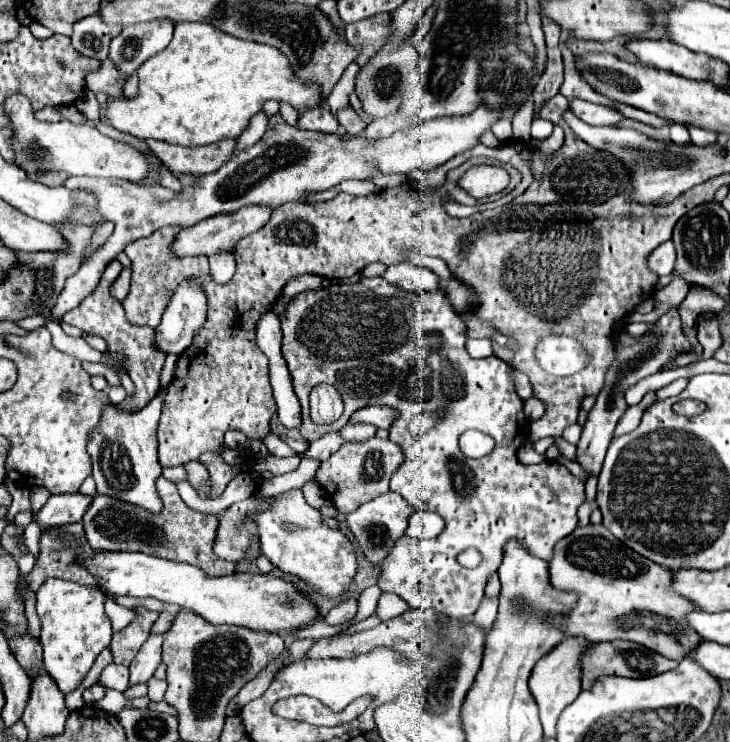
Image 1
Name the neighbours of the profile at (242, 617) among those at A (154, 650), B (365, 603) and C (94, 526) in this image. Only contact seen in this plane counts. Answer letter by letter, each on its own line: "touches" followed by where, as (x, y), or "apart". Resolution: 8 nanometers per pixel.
A: apart
B: apart
C: touches (167, 559)

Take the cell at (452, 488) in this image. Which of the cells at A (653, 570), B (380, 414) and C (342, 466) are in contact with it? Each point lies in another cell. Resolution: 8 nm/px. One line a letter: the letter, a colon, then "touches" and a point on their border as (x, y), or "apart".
A: touches (558, 541)
B: touches (380, 405)
C: touches (401, 461)

